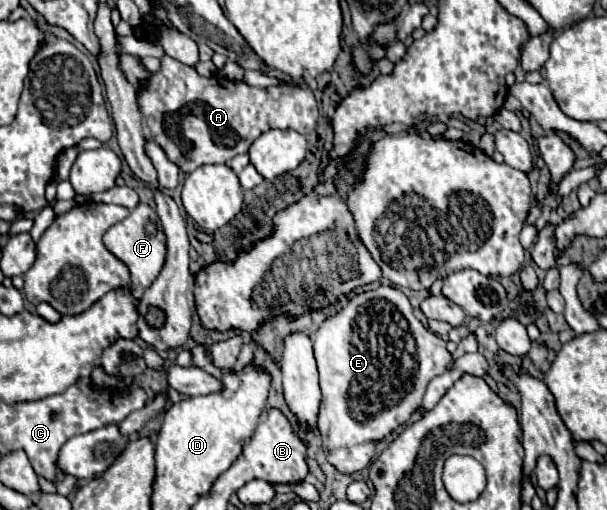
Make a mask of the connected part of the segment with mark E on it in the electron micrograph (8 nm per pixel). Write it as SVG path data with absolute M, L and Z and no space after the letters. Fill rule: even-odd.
M379 286L379 288L375 288L375 290L369 290L369 292L363 292L363 294L357 294L357 296L353 296L353 298L351 298L351 300L349 300L349 302L347 302L347 304L345 304L345 306L343 306L343 308L341 308L341 310L339 310L339 312L335 312L335 314L331 314L331 316L327 316L327 318L325 318L325 320L323 320L323 322L321 322L321 326L319 326L319 330L317 330L317 332L315 332L315 336L313 336L313 350L315 350L315 360L317 360L317 368L319 368L319 386L321 386L321 392L323 392L323 398L321 398L321 406L319 406L319 418L317 418L317 424L319 424L319 430L321 430L321 434L323 434L323 450L325 450L325 454L327 454L327 460L329 460L329 462L331 462L331 464L333 464L333 466L335 466L335 468L337 468L337 470L339 470L339 472L343 472L343 474L353 474L353 472L357 472L357 470L363 470L363 468L365 468L365 466L367 466L367 464L369 464L369 462L371 462L371 458L373 458L373 454L375 454L375 444L373 444L373 442L377 442L377 440L381 440L381 438L385 438L385 436L387 436L387 434L391 434L391 432L393 432L393 430L395 430L395 428L399 428L399 426L403 426L403 422L407 422L407 420L409 420L409 418L411 418L411 414L413 414L413 412L415 412L415 410L417 410L417 408L419 408L419 406L421 406L421 398L423 398L423 394L425 394L425 388L427 388L427 384L429 384L429 382L431 382L431 380L433 380L433 378L435 378L435 376L439 376L439 374L443 374L443 372L445 372L445 370L447 370L447 366L449 366L449 364L451 364L451 362L453 362L453 360L451 360L451 354L449 354L449 350L447 350L447 346L445 346L445 342L443 342L443 340L441 340L441 338L439 338L439 336L437 336L437 334L435 334L435 332L431 332L431 330L429 330L429 328L427 328L427 326L423 326L423 322L421 322L421 320L419 320L419 318L417 318L417 316L415 316L415 314L413 314L413 310L411 310L411 304L409 304L409 300L407 300L407 296L405 296L405 294L403 294L403 292L401 292L401 290L399 290L399 288L393 288L393 286ZM361 306L377 306L377 314L375 314L375 310L367 310L367 312L365 312L365 308L361 308Z

